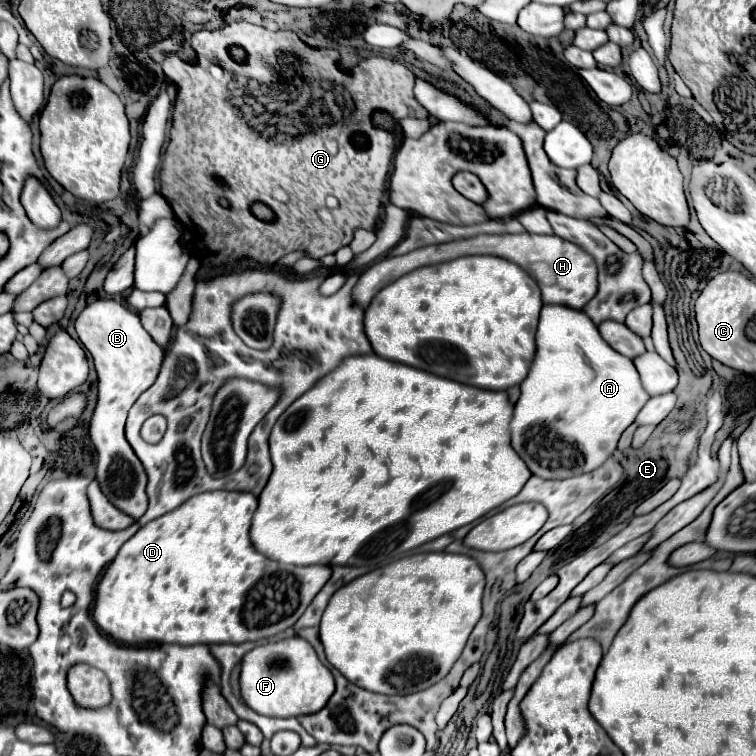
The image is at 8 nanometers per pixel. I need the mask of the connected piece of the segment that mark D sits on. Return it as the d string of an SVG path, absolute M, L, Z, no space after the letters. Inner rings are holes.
M206 491L144 525L122 545L98 583L94 607L98 627L112 639L138 647L158 643L244 643L266 639L292 627L316 597L318 589L324 587L324 581L328 581L330 567L282 565L260 555L248 535L256 507L258 499L252 493Z

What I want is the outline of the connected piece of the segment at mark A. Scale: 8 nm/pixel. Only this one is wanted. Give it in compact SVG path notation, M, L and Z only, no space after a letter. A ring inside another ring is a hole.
M544 305L542 307L542 313L540 313L540 323L538 323L538 331L536 331L536 357L534 357L534 363L530 367L530 373L528 377L520 383L520 399L516 401L514 405L514 419L510 423L510 431L512 431L512 447L514 451L526 461L528 469L542 477L542 479L566 479L566 477L574 477L576 473L582 475L582 473L588 473L588 471L594 471L598 469L614 451L616 451L616 443L622 435L622 431L634 423L638 411L642 409L642 405L648 401L648 393L644 391L644 387L640 385L640 377L636 373L636 367L634 363L628 359L628 357L622 357L620 353L616 353L612 347L608 347L596 325L586 317L586 313L582 311L576 311L576 309L568 309L568 307L562 307L562 305Z

